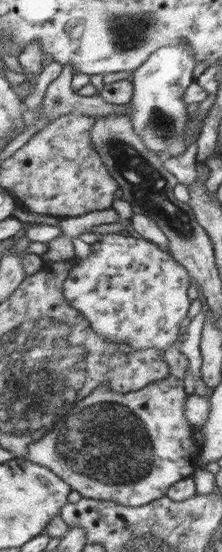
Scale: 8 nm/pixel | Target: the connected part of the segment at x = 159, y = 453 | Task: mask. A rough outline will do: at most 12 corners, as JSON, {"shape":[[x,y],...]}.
{"shape":[[183,380],[99,385],[25,458],[139,508],[201,468]]}

